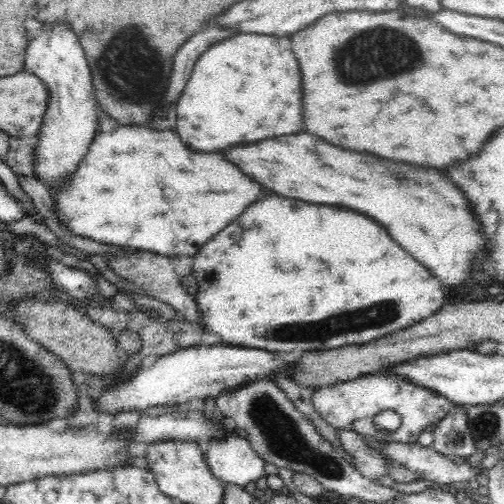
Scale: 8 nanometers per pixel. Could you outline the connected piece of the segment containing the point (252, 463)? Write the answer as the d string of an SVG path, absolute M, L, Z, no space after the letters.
M238 433L206 442L203 447L210 472L224 484L245 487L265 475L266 461Z

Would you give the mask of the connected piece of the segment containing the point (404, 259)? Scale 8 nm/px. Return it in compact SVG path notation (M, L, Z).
M268 196L268 198L254 202L250 208L246 208L246 212L242 212L242 216L238 216L238 220L234 220L222 232L215 234L195 254L192 270L198 284L196 304L202 314L201 322L204 331L209 330L211 333L218 334L224 345L258 348L268 352L300 353L368 344L372 340L394 334L429 316L434 316L445 304L448 304L441 280L426 270L422 264L418 264L410 254L406 254L388 236L388 232L376 222L356 212L350 212L350 210L338 210L338 208L322 206L322 204L306 204L302 200L290 200L290 198L280 198L280 196Z

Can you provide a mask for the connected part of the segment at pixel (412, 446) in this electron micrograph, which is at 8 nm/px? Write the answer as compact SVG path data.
M386 442L380 454L416 473L418 478L434 481L436 486L441 487L455 482L464 483L474 479L476 474L486 473L480 466L472 467L468 461L457 464L448 455L438 453L434 447L424 447L418 442Z

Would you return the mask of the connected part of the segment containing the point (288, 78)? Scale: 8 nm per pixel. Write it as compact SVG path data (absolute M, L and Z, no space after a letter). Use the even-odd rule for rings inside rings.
M236 33L202 54L194 66L194 72L177 102L172 118L178 118L178 134L190 152L214 152L234 144L258 142L274 136L296 134L302 130L302 80L300 68L292 54L288 37L274 37L264 34Z

